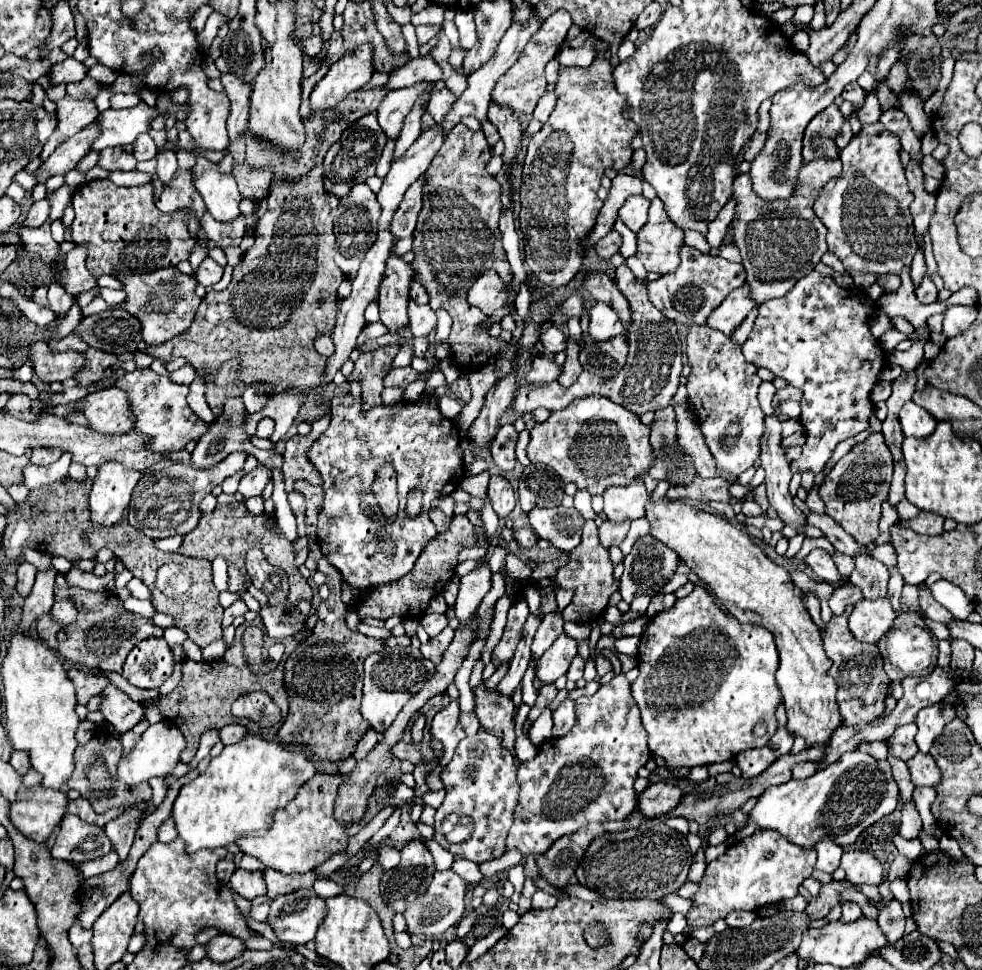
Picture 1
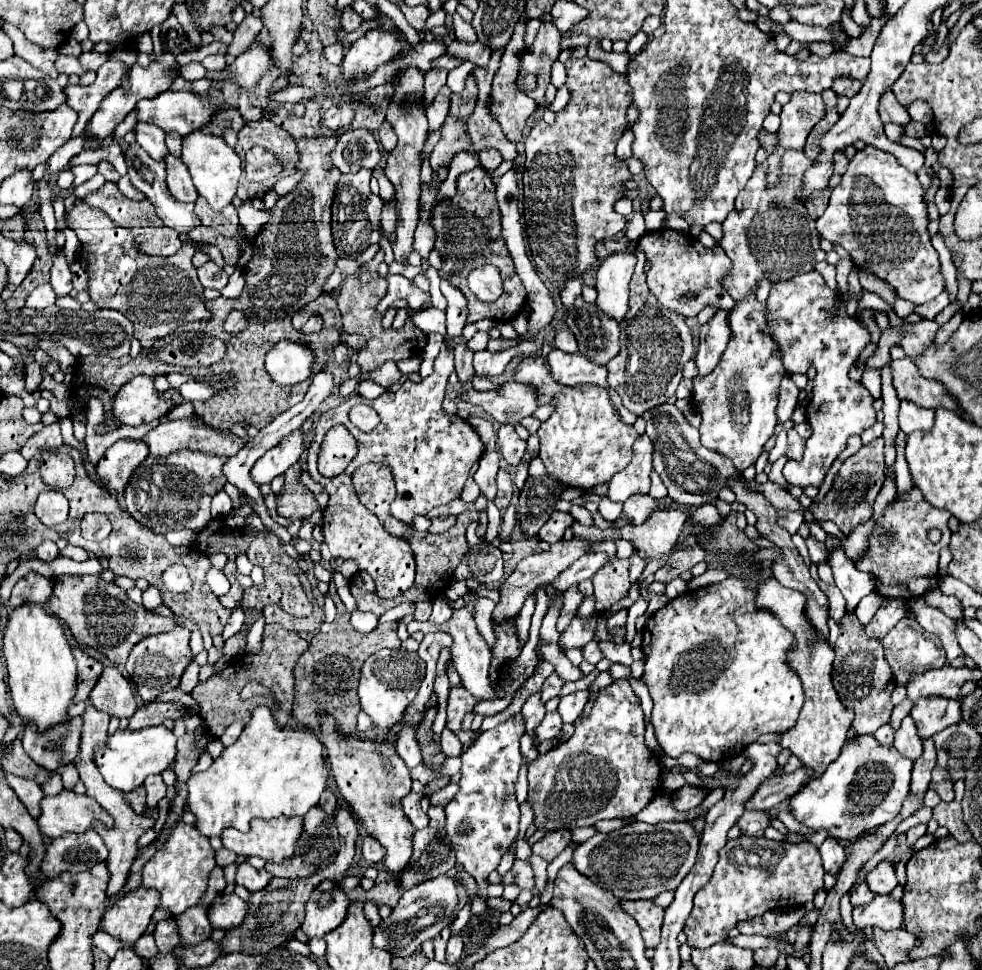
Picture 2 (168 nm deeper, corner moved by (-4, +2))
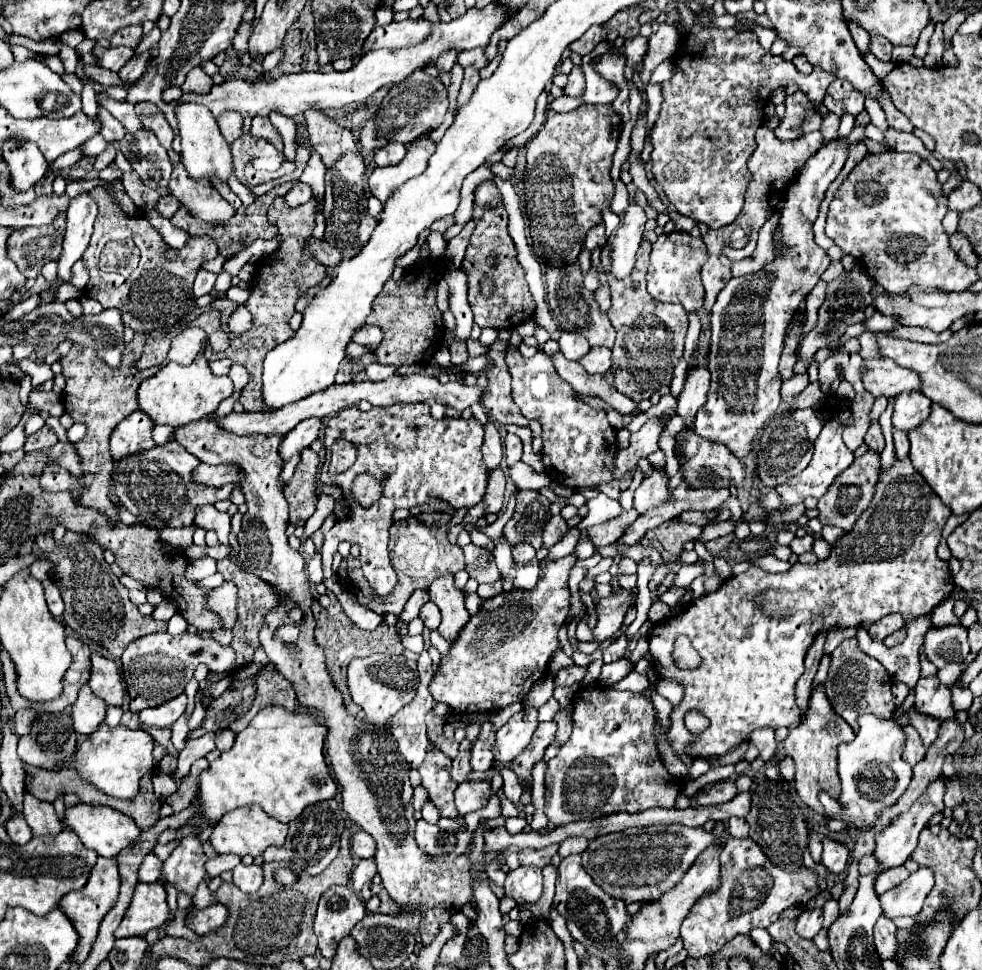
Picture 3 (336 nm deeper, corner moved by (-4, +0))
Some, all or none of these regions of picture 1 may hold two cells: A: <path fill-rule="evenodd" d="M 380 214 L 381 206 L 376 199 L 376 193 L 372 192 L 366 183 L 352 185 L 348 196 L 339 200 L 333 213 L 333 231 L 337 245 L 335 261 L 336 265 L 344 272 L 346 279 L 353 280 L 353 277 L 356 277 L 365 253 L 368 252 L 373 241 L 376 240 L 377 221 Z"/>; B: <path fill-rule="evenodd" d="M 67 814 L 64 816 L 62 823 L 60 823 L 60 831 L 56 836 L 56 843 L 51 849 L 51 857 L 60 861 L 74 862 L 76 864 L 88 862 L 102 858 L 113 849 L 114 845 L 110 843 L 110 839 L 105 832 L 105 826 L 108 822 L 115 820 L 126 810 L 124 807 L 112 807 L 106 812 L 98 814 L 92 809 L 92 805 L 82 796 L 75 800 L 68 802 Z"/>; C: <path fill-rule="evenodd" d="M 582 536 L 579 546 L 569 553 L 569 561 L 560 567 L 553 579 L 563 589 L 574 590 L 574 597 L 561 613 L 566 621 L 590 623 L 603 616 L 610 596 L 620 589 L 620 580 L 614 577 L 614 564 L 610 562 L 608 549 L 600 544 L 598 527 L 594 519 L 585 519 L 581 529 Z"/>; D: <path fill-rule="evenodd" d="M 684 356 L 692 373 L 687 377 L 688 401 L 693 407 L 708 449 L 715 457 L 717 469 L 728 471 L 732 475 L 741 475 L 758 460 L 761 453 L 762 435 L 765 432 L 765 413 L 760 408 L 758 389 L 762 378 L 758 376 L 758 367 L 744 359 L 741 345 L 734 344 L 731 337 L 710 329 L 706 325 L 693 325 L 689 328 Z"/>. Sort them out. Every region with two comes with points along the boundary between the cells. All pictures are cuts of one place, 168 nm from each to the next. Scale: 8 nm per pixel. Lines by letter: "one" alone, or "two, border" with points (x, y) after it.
A: one
B: two, border (67, 814), (76, 814), (82, 820), (97, 824), (103, 828)
C: one
D: one

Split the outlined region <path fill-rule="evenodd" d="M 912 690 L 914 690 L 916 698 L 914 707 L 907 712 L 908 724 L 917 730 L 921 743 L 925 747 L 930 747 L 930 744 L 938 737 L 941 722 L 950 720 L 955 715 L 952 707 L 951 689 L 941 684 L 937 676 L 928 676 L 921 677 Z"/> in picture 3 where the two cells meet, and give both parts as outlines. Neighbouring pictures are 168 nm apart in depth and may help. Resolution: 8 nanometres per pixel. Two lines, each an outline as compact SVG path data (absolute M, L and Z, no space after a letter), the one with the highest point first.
M937 676L921 677L912 690L916 694L913 706L921 715L932 716L941 722L954 717L951 689L941 684Z
M912 707L907 712L908 724L917 730L919 733L921 743L925 747L930 747L930 744L938 737L939 727L941 721L933 719L932 716L921 715L916 711L915 707Z

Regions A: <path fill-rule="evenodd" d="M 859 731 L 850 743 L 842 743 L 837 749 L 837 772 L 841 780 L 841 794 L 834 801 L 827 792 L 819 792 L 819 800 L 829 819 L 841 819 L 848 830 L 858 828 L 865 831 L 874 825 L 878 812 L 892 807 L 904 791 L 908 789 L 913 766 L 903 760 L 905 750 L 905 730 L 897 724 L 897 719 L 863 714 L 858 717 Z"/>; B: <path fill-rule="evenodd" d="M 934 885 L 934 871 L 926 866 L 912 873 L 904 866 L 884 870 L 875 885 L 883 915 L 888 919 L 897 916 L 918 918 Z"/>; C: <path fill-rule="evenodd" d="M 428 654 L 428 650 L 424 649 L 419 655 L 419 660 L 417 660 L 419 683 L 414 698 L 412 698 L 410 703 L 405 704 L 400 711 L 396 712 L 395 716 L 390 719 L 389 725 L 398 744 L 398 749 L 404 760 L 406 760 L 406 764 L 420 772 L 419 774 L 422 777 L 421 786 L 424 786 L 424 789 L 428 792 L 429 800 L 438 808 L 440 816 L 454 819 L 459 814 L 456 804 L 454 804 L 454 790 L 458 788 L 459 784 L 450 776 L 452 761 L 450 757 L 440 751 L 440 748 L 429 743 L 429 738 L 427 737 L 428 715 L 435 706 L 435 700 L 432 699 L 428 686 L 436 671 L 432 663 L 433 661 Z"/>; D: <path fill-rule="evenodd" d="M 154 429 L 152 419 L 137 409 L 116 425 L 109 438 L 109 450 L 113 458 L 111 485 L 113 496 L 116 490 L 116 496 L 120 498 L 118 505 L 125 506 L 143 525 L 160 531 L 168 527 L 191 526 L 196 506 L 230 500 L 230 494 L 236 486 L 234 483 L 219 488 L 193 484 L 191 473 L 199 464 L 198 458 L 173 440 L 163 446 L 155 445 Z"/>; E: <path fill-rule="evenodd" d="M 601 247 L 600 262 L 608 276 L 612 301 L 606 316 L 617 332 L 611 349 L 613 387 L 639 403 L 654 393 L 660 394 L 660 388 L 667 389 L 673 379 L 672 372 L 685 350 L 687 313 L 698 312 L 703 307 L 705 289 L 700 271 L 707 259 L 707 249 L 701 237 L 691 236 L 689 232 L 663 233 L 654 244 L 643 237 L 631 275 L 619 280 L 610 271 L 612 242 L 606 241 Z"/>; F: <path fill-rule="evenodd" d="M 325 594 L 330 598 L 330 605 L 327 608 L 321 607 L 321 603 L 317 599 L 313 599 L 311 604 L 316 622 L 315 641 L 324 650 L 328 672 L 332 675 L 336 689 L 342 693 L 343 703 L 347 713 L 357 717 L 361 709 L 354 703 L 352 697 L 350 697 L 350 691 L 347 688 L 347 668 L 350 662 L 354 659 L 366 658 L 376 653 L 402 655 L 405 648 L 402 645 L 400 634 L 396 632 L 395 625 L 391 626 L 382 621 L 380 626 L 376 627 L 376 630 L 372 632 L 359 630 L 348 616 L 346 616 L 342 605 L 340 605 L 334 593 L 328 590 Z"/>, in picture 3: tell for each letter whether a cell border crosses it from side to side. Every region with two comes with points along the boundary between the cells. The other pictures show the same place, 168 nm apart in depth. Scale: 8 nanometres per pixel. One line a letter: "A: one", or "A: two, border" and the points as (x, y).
A: one
B: two, border (911, 873), (894, 887), (879, 895)
C: two, border (429, 743), (425, 748), (425, 755), (418, 768)
D: two, border (155, 445), (146, 450), (137, 451), (134, 454), (113, 460)
E: two, border (652, 244), (646, 270), (647, 291), (659, 301), (678, 302), (685, 309), (686, 313)
F: one

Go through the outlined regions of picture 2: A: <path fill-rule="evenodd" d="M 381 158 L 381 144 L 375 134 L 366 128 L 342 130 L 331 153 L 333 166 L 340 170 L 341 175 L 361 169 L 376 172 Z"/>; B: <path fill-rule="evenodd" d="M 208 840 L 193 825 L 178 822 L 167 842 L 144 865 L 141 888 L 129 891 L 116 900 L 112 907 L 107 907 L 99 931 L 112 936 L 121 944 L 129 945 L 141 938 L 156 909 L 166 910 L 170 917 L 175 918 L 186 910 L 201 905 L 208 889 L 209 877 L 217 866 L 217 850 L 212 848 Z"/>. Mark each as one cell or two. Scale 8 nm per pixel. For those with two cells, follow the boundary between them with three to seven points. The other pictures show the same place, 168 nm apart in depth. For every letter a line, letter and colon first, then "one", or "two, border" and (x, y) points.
A: one
B: two, border (141, 887), (152, 888), (156, 891), (158, 894), (157, 908)

